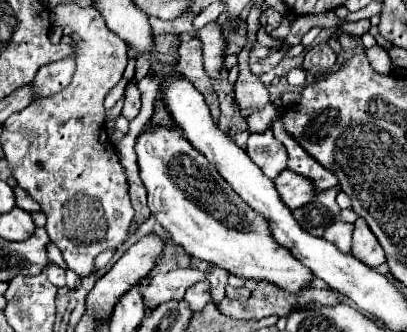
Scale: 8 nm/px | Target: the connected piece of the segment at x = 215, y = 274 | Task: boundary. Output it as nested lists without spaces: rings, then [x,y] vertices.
[[[212,267],[210,273],[208,273],[208,281],[210,281],[210,293],[212,293],[212,301],[218,303],[224,299],[224,287],[226,287],[226,281],[228,279],[228,271],[220,269],[220,267]]]

